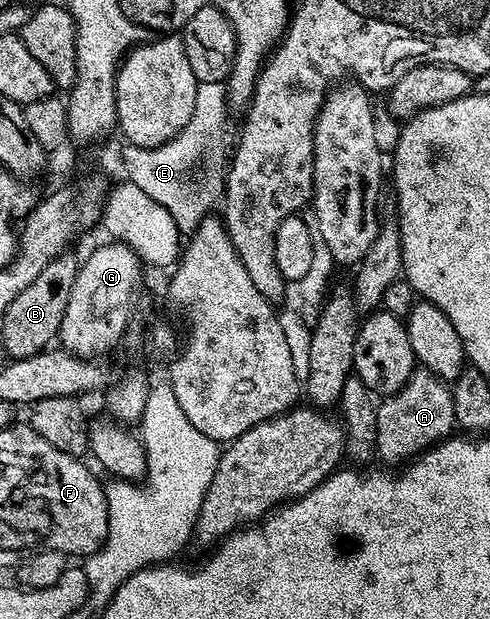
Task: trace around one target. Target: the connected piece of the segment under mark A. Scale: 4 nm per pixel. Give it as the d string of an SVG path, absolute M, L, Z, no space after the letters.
M414 370L412 377L394 395L384 396L377 404L376 458L381 458L385 465L412 461L430 447L437 446L442 439L450 438L456 427L450 384L427 370Z

